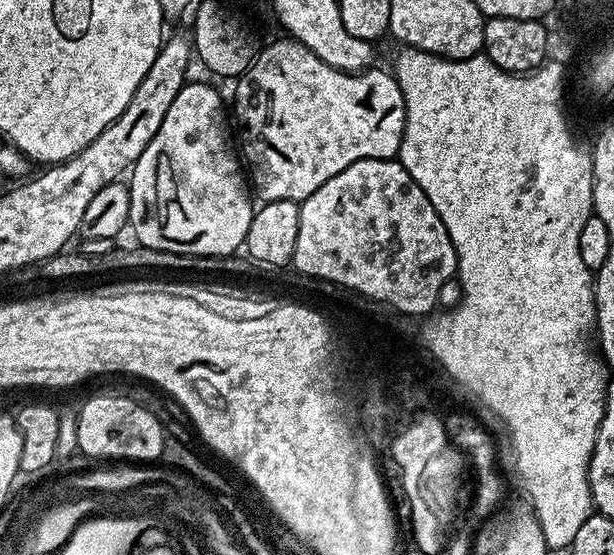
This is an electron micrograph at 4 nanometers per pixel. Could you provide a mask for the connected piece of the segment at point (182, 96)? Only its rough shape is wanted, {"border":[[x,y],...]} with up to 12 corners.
{"border":[[186,82],[131,168],[140,246],[227,256],[255,207],[218,91]]}

